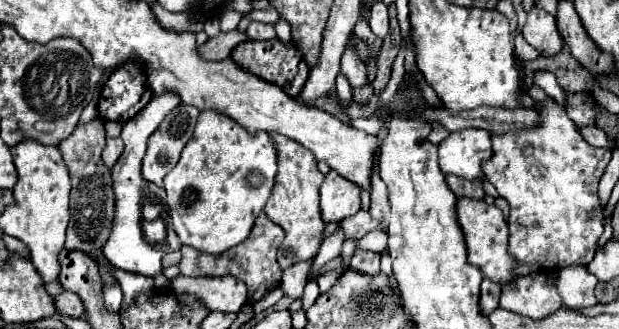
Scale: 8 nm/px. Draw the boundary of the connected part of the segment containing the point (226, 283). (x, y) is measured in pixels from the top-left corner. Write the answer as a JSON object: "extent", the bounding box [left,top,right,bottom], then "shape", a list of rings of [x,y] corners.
{"extent":[171,275,247,311],"shape":[[[179,275],[171,287],[181,293],[195,293],[211,311],[239,311],[247,303],[247,287],[237,277],[185,277]]]}

